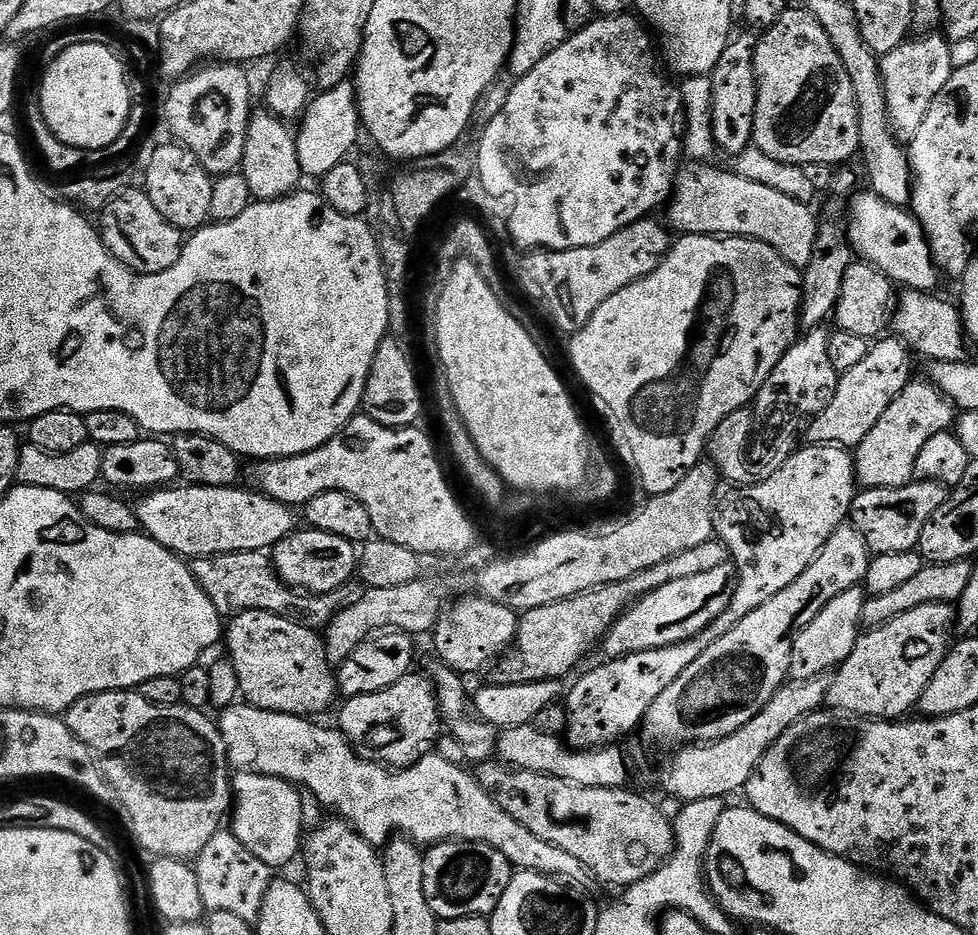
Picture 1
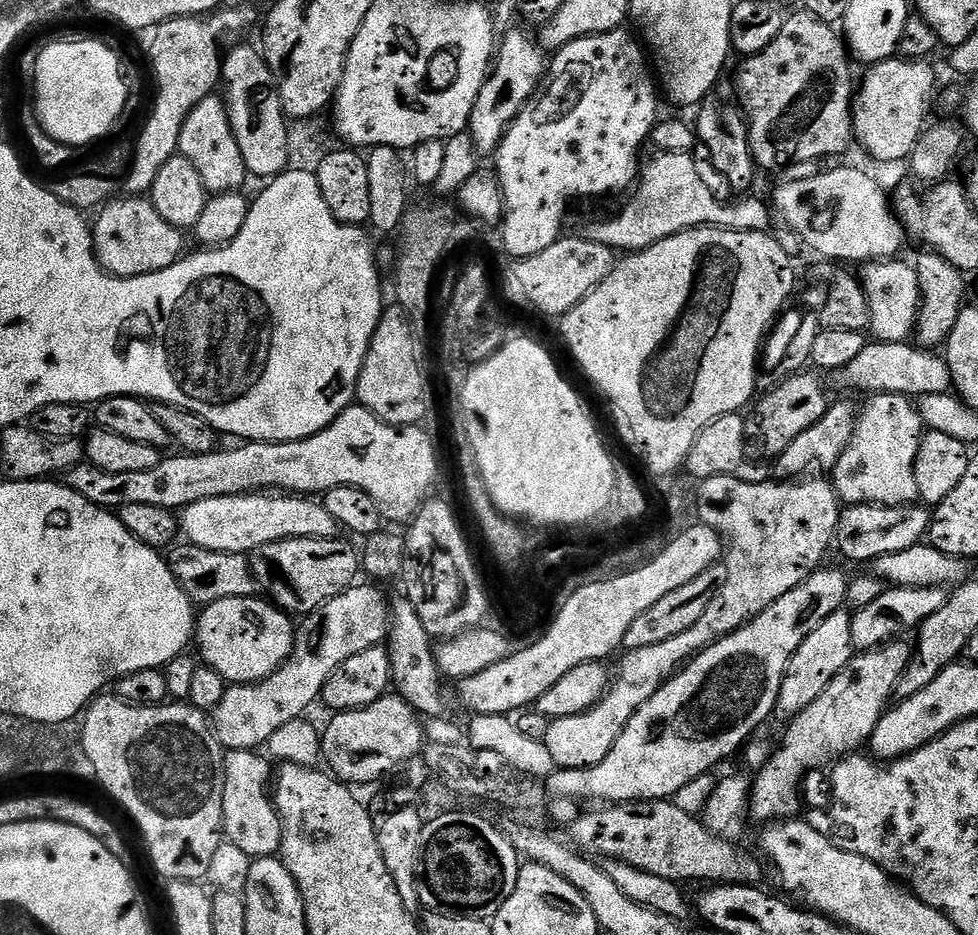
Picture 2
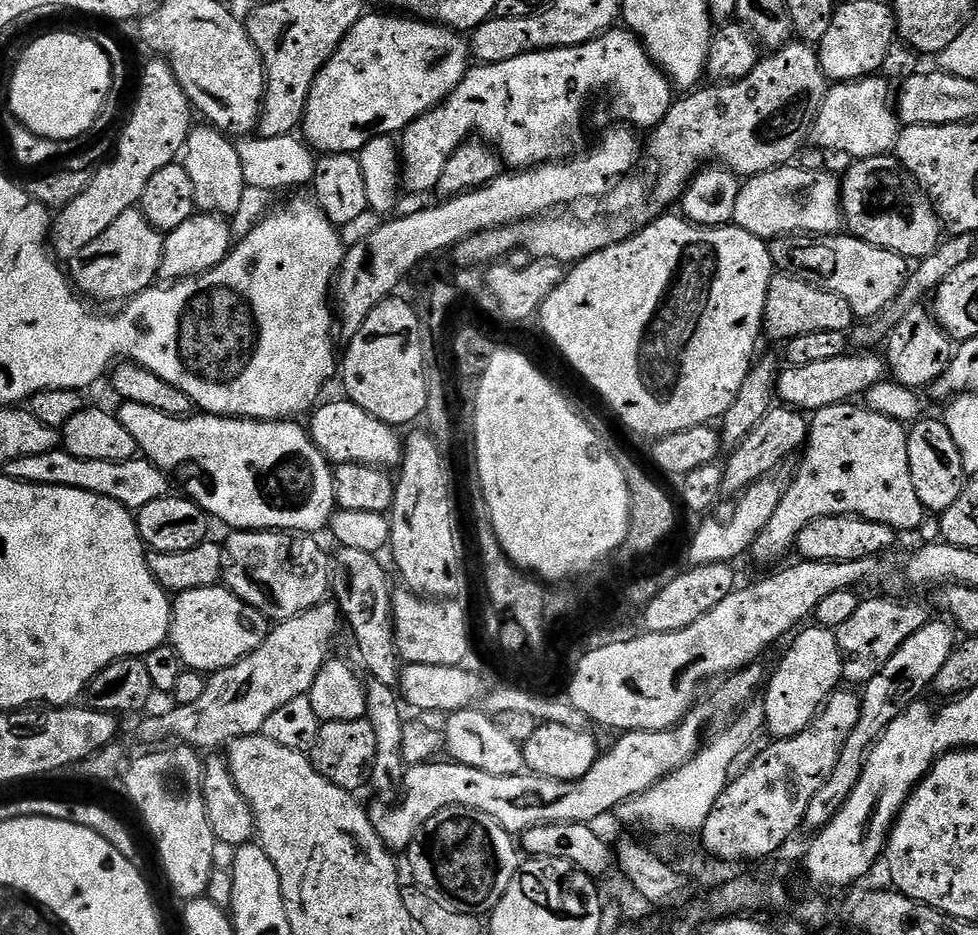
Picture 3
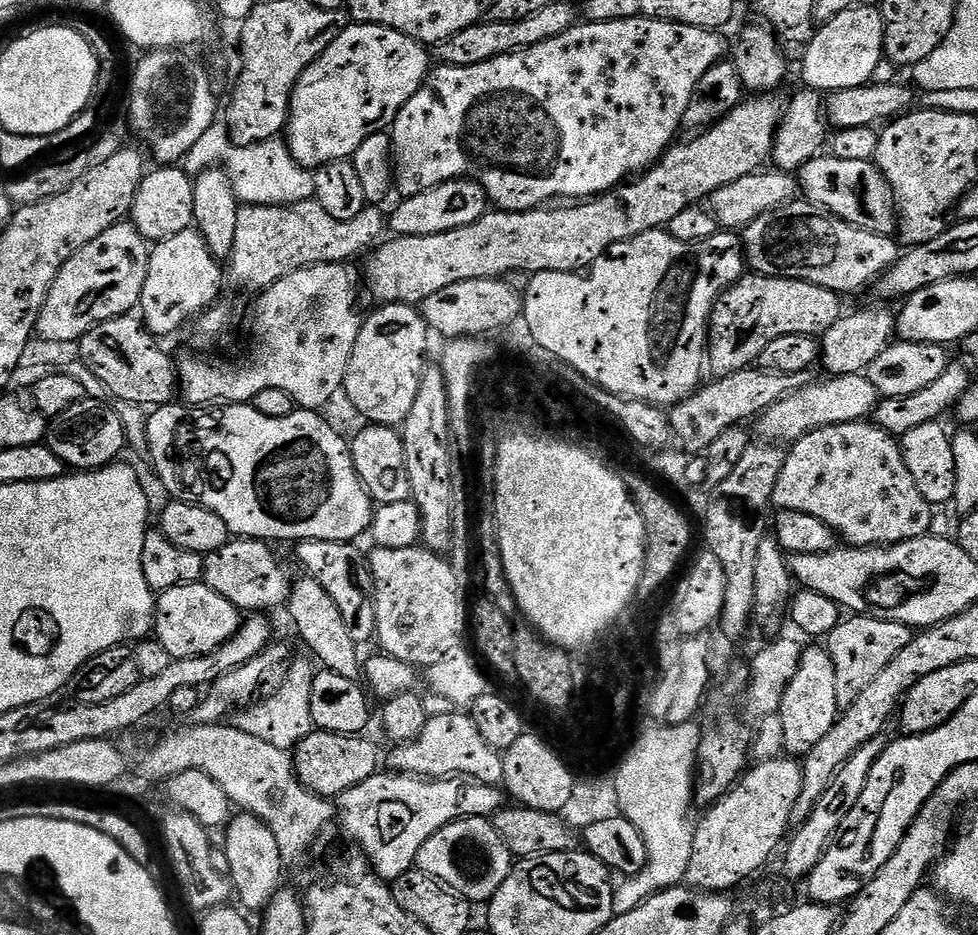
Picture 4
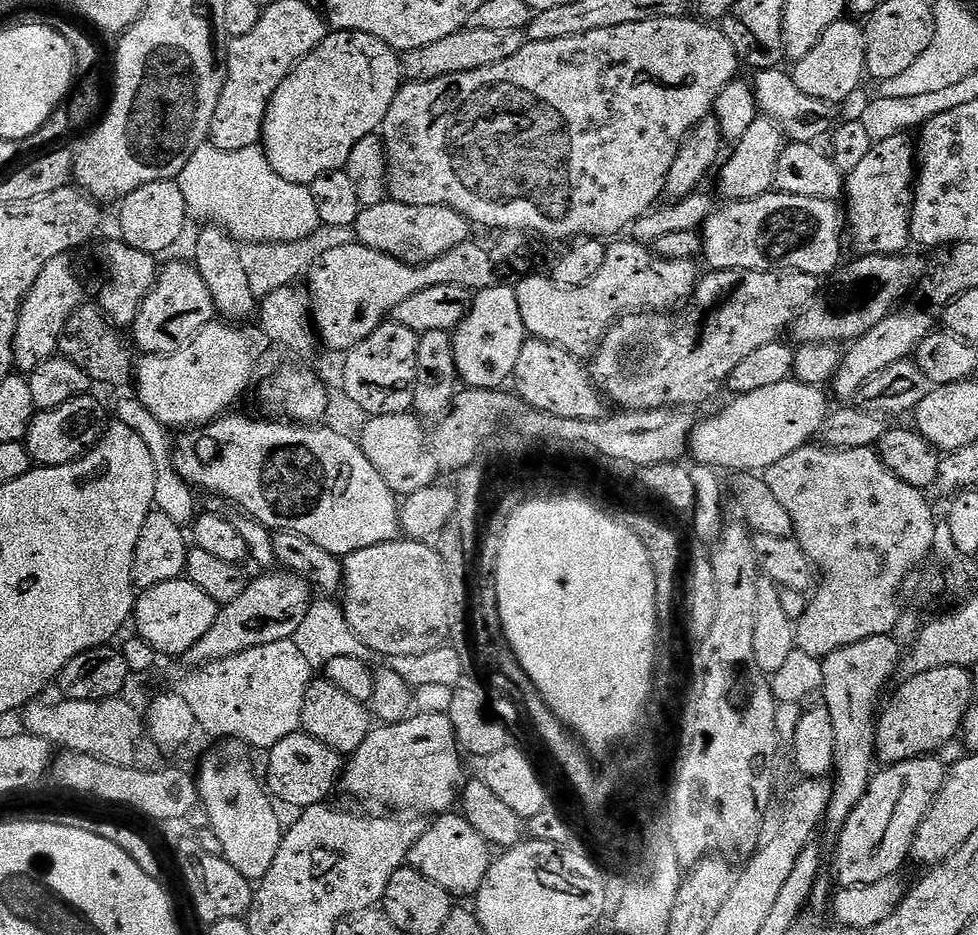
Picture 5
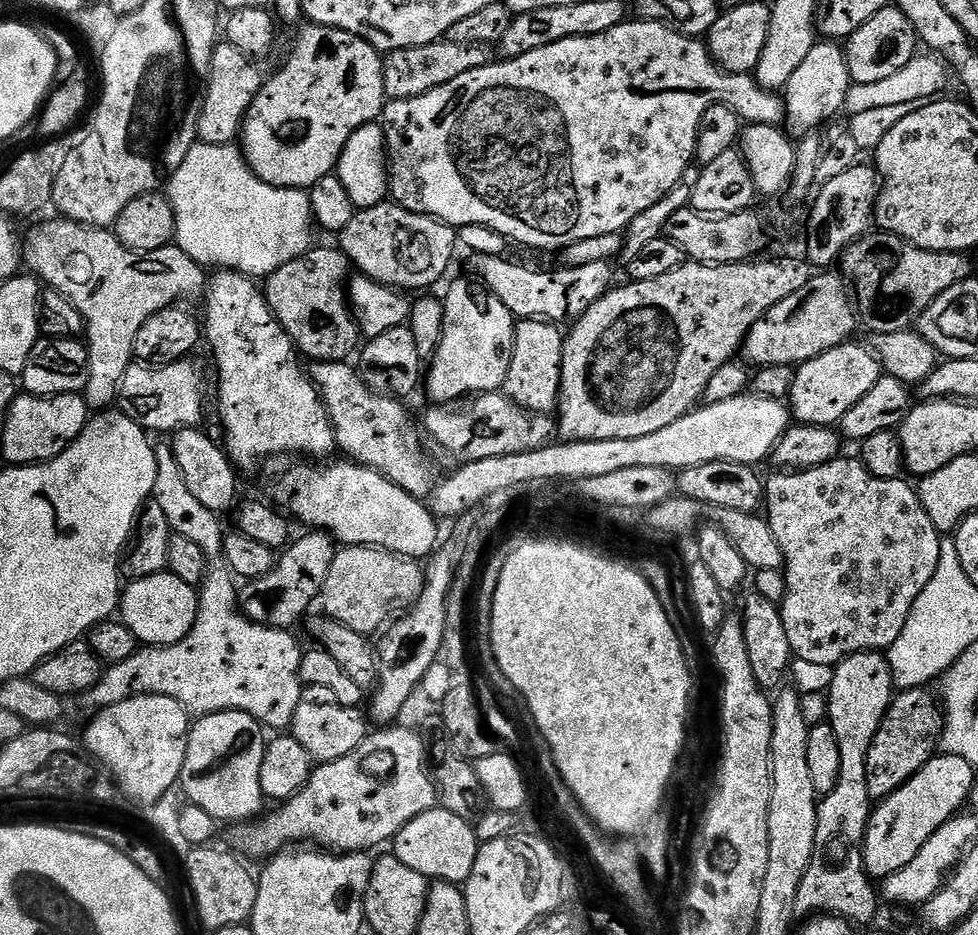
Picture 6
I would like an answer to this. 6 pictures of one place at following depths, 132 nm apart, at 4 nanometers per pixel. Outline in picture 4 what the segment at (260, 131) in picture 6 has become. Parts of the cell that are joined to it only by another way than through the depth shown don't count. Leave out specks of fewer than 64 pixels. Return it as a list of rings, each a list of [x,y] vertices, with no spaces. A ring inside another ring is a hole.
[[[349,23],[341,30],[338,38],[326,46],[320,57],[298,78],[292,91],[292,101],[288,111],[286,143],[290,154],[302,167],[315,170],[335,160],[352,158],[362,142],[376,132],[387,133],[396,116],[418,94],[430,75],[428,68],[430,52],[425,45],[398,30],[390,30],[377,24]]]

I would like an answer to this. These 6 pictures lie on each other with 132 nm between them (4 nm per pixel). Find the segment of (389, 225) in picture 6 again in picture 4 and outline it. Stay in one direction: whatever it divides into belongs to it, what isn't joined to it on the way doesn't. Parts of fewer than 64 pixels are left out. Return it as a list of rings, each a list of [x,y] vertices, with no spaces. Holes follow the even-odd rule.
[[[451,180],[442,182],[422,194],[403,197],[399,201],[401,204],[390,212],[390,228],[396,236],[425,236],[426,234],[446,234],[446,230],[458,230],[458,226],[470,226],[470,222],[478,222],[490,210],[488,195],[484,193],[484,187],[476,183],[475,180]]]

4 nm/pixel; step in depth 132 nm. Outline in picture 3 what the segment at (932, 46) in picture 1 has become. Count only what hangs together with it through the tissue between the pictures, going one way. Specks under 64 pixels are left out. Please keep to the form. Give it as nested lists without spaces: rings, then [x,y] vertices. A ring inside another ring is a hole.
[[[879,75],[851,82],[833,83],[828,89],[828,97],[824,99],[824,107],[820,109],[820,114],[810,133],[811,143],[820,149],[833,148],[845,151],[852,156],[853,161],[889,155],[895,149],[902,125],[894,107],[893,89],[888,88],[891,88],[889,81]]]

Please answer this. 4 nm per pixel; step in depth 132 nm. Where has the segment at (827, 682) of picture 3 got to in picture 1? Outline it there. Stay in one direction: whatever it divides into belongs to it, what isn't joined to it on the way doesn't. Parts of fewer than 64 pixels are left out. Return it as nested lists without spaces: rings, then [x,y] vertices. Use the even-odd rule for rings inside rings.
[[[857,586],[850,590],[842,590],[826,607],[822,614],[794,638],[794,650],[790,650],[790,666],[788,667],[789,677],[793,680],[809,680],[815,676],[822,676],[839,669],[842,662],[854,650],[856,640],[862,634],[862,621],[864,619],[864,602],[866,592],[863,587]],[[860,628],[860,629],[859,629]],[[832,668],[832,669],[831,669]]]

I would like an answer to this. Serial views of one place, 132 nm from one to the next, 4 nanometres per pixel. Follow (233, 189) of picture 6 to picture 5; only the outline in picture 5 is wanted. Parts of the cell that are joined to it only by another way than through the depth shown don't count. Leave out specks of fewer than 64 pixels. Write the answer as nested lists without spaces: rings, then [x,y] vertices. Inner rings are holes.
[[[205,143],[186,162],[186,166],[180,171],[178,183],[182,190],[182,198],[186,198],[186,206],[193,217],[200,222],[224,229],[233,240],[247,244],[262,243],[290,243],[298,239],[304,239],[314,234],[316,228],[321,226],[318,218],[318,209],[314,207],[311,187],[286,182],[270,166],[263,147],[247,148],[246,150],[218,150],[211,143]]]

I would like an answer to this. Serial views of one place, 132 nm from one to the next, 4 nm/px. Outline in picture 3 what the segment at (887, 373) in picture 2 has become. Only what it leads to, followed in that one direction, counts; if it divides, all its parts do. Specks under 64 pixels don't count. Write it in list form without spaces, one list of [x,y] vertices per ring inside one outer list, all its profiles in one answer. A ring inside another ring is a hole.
[[[845,354],[827,362],[810,362],[810,366],[788,366],[783,369],[778,384],[778,396],[789,408],[805,414],[815,414],[826,406],[846,404],[886,380],[886,360],[880,356],[852,356]]]

